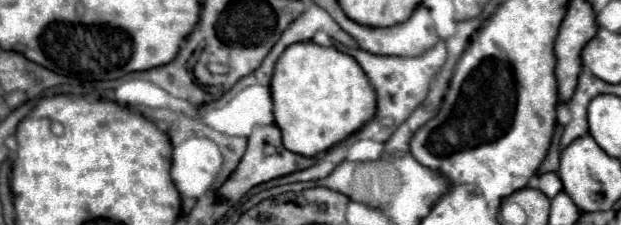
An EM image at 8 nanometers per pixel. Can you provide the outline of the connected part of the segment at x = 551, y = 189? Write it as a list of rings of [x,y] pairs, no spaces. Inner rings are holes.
[[[549,172],[549,174],[541,174],[541,176],[539,176],[539,180],[537,180],[537,188],[539,188],[545,196],[553,198],[555,194],[561,192],[563,184],[561,184],[561,180],[559,180],[559,176],[557,176],[555,172]]]

